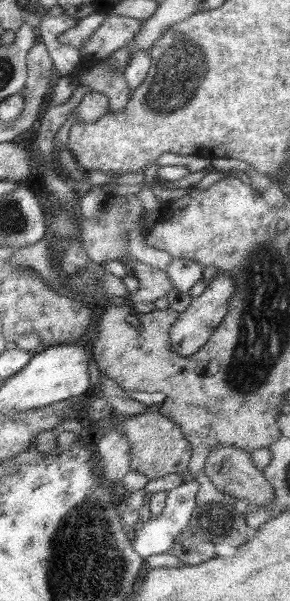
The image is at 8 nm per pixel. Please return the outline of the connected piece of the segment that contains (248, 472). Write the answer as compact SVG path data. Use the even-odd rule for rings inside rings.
M217 444L211 448L206 457L203 473L209 478L216 490L222 492L227 499L244 500L253 506L264 506L273 501L274 493L270 483L265 479L264 472L258 470L247 452L233 446Z

